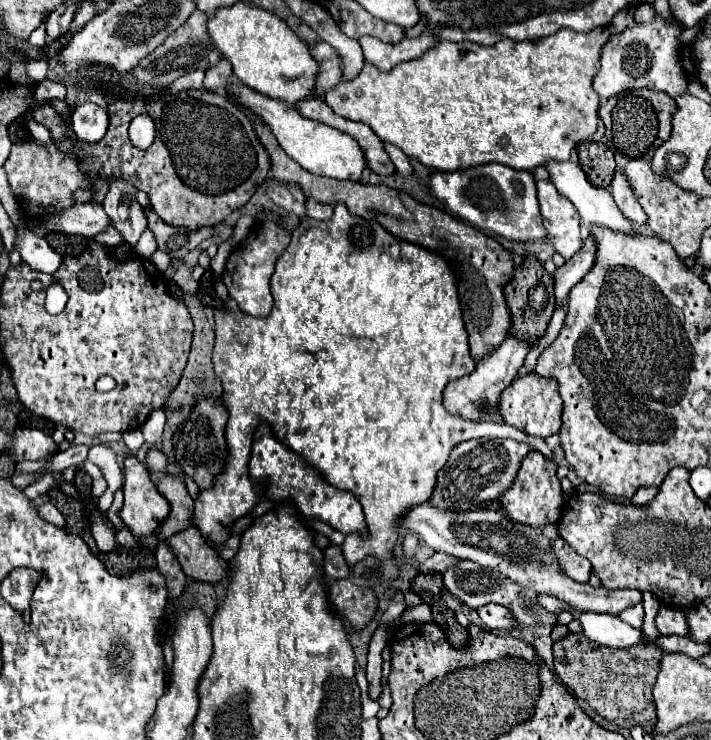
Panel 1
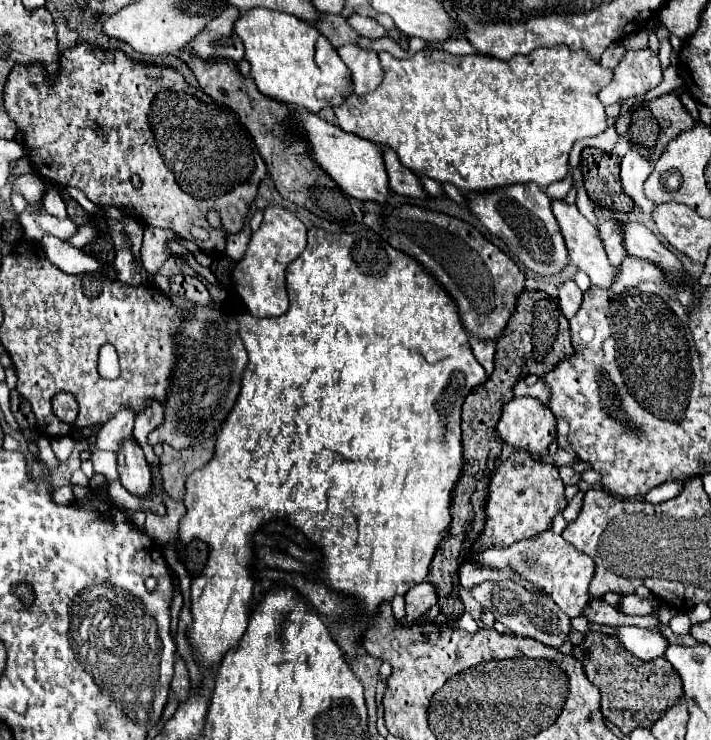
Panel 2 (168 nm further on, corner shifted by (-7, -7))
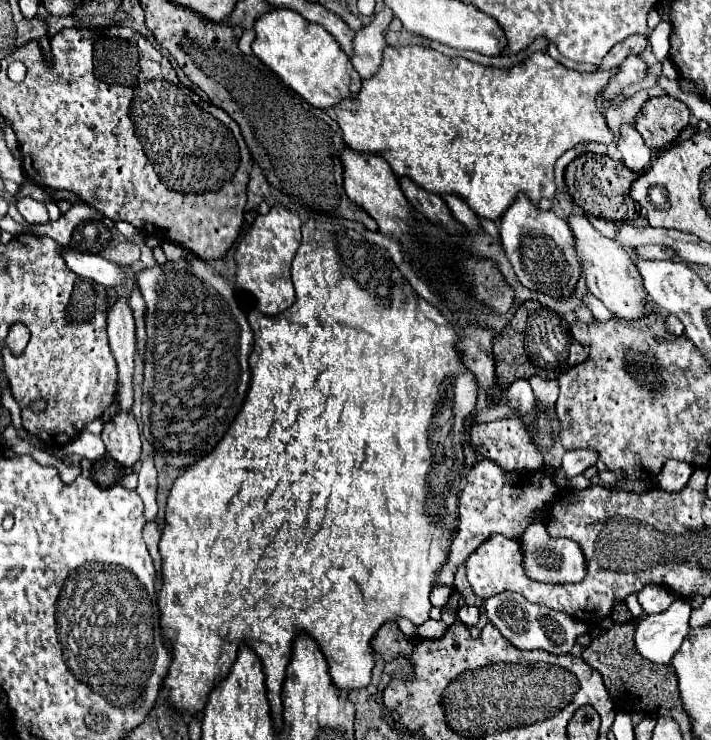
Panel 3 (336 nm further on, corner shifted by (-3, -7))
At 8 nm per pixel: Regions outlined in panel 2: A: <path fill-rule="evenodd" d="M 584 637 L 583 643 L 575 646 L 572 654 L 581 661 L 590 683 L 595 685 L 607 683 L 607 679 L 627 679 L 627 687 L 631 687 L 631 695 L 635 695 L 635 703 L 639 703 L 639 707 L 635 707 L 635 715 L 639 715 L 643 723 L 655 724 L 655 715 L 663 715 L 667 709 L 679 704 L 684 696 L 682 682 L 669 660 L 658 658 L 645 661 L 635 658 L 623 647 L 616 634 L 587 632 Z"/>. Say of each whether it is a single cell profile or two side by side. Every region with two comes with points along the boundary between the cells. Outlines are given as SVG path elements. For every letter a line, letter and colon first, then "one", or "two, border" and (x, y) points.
A: one

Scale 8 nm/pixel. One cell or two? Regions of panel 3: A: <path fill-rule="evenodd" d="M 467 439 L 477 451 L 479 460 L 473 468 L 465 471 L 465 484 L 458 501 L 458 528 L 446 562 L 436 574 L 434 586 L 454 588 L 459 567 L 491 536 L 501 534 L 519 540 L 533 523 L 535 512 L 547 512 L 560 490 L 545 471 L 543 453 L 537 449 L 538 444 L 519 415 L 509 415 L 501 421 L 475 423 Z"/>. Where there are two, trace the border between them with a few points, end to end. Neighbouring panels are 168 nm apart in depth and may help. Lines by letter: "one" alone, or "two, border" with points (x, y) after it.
A: two, border (479, 458), (490, 458), (507, 471), (544, 467)

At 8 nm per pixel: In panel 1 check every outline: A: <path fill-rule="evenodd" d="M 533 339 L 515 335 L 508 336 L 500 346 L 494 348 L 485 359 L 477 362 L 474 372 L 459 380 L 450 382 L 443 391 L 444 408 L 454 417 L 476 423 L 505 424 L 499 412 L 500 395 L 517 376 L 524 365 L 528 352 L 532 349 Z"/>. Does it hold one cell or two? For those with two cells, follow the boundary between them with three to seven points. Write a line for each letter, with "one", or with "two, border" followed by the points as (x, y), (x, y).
A: one

